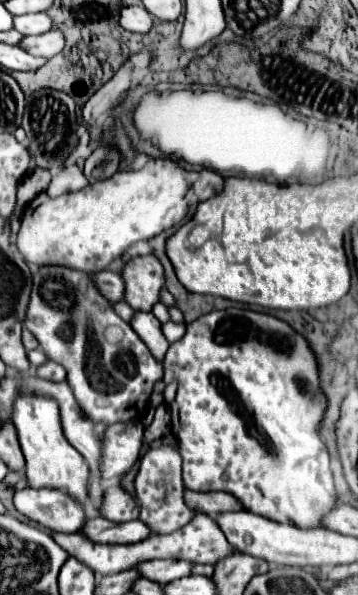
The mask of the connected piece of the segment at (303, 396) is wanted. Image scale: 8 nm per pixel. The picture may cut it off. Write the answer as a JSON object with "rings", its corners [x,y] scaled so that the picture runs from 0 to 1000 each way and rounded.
{"rings":[[[696,519],[589,523],[528,543],[522,560],[472,580],[455,624],[461,681],[478,691],[478,708],[500,691],[500,714],[478,724],[500,741],[522,822],[628,825],[662,835],[679,855],[757,876],[841,889],[897,886],[902,862],[936,855],[941,842],[919,842],[919,815],[936,815],[930,792],[919,758],[885,724],[913,667],[891,650],[880,597],[846,563],[740,526]]]}

